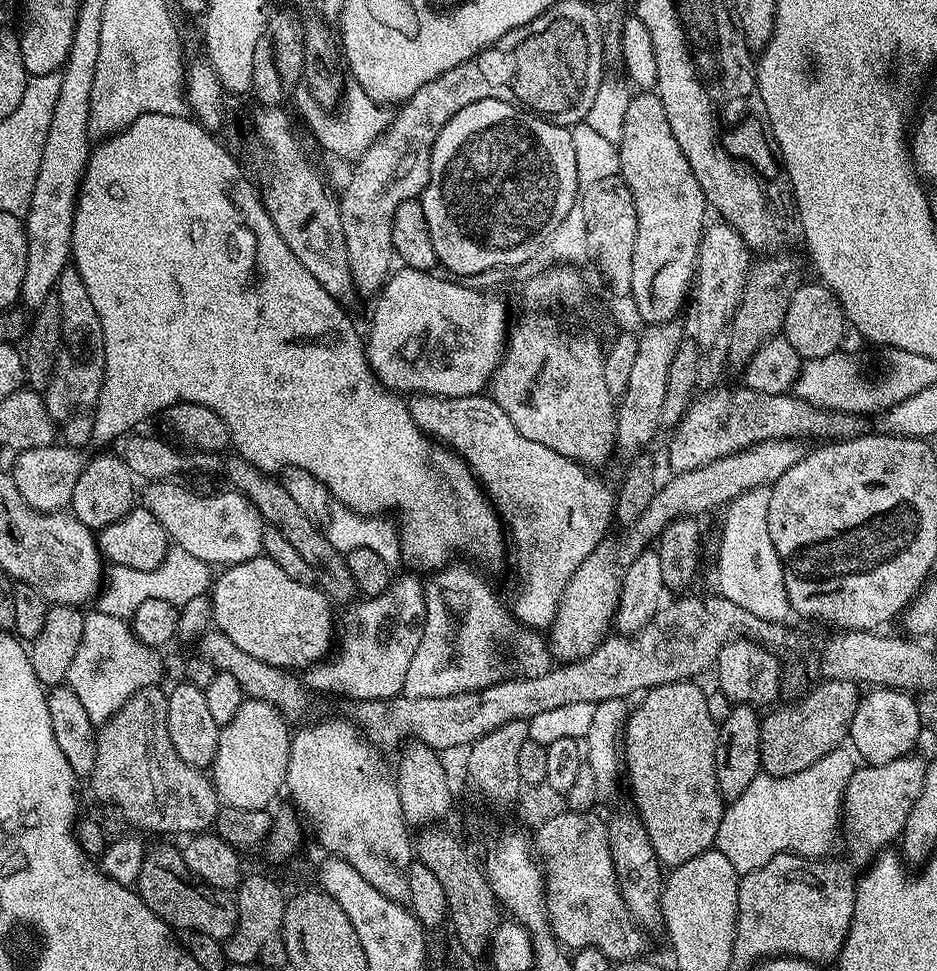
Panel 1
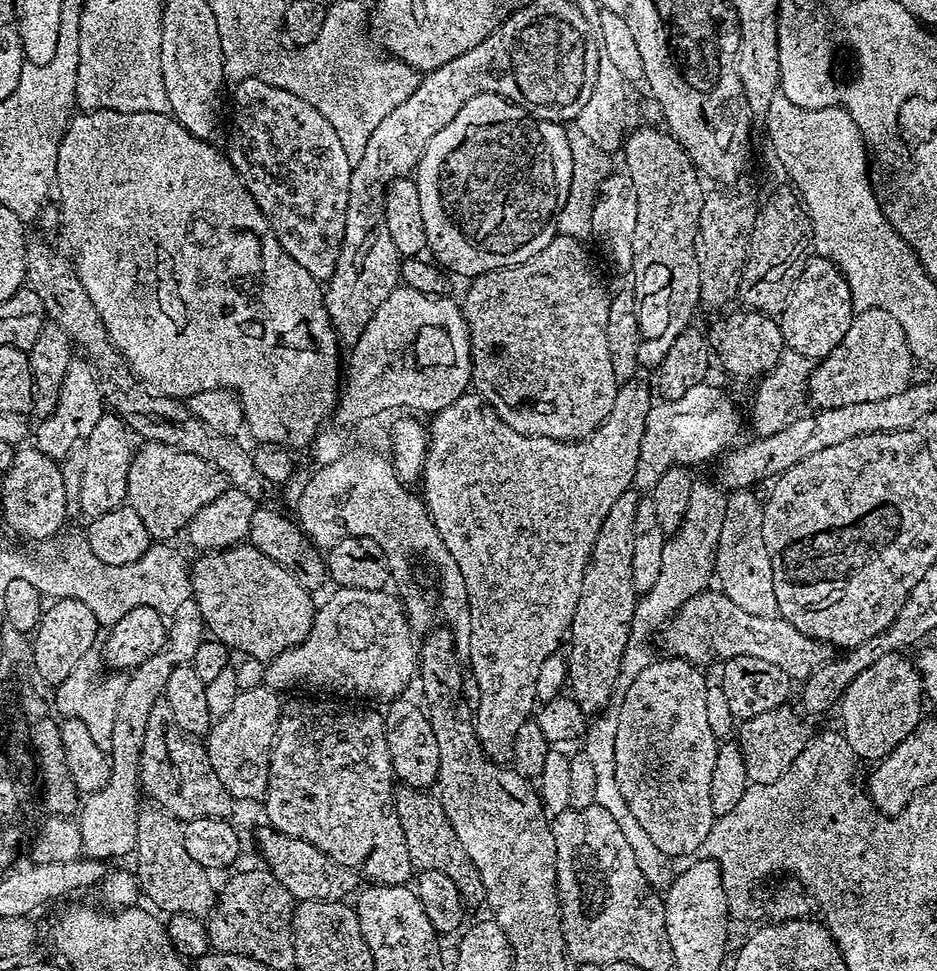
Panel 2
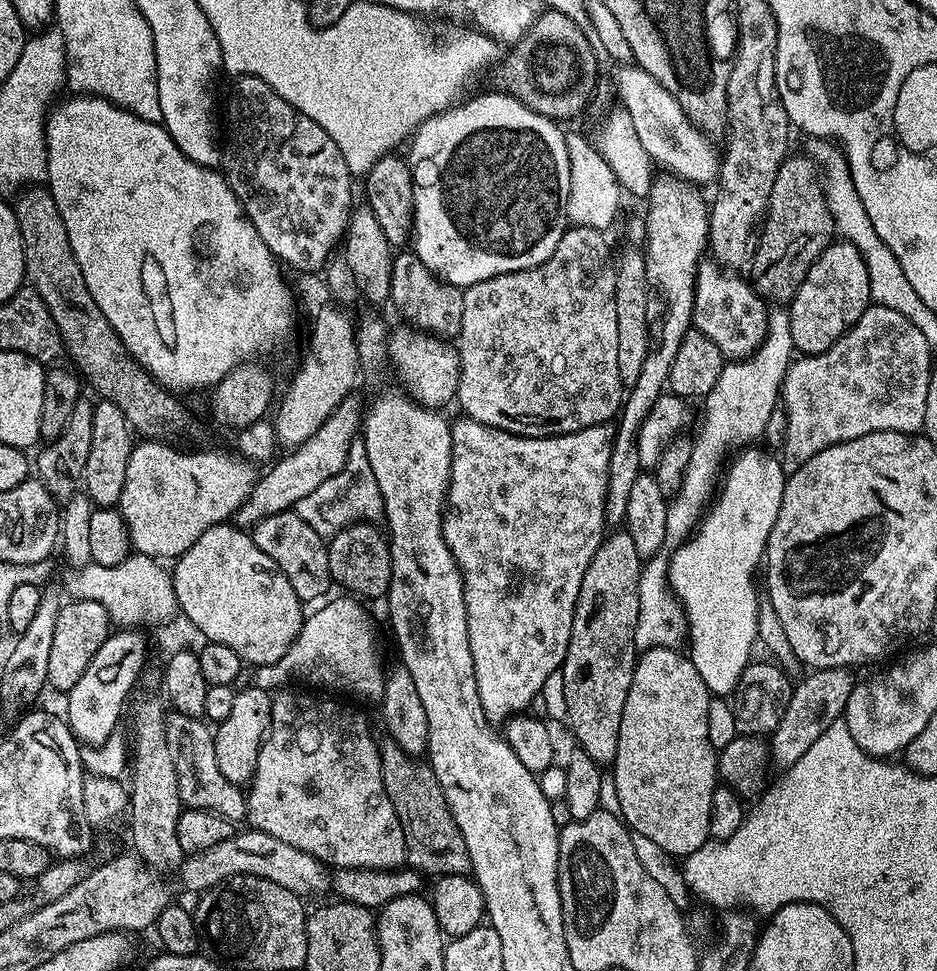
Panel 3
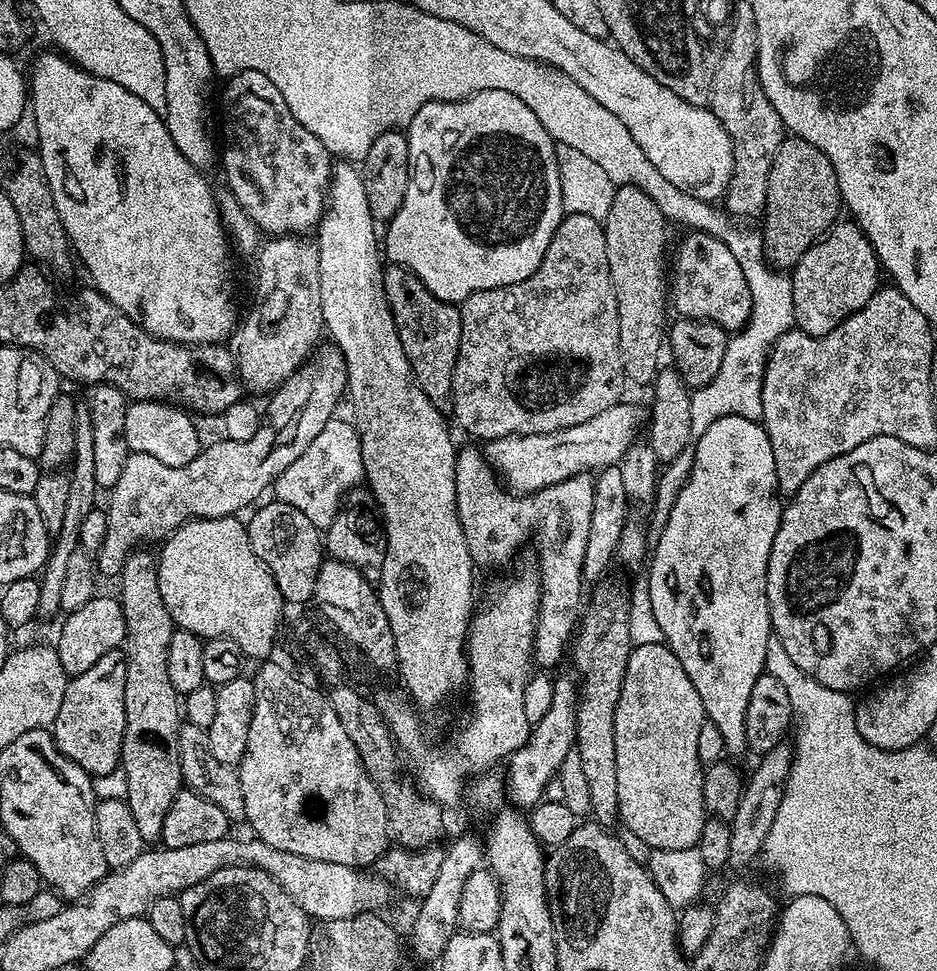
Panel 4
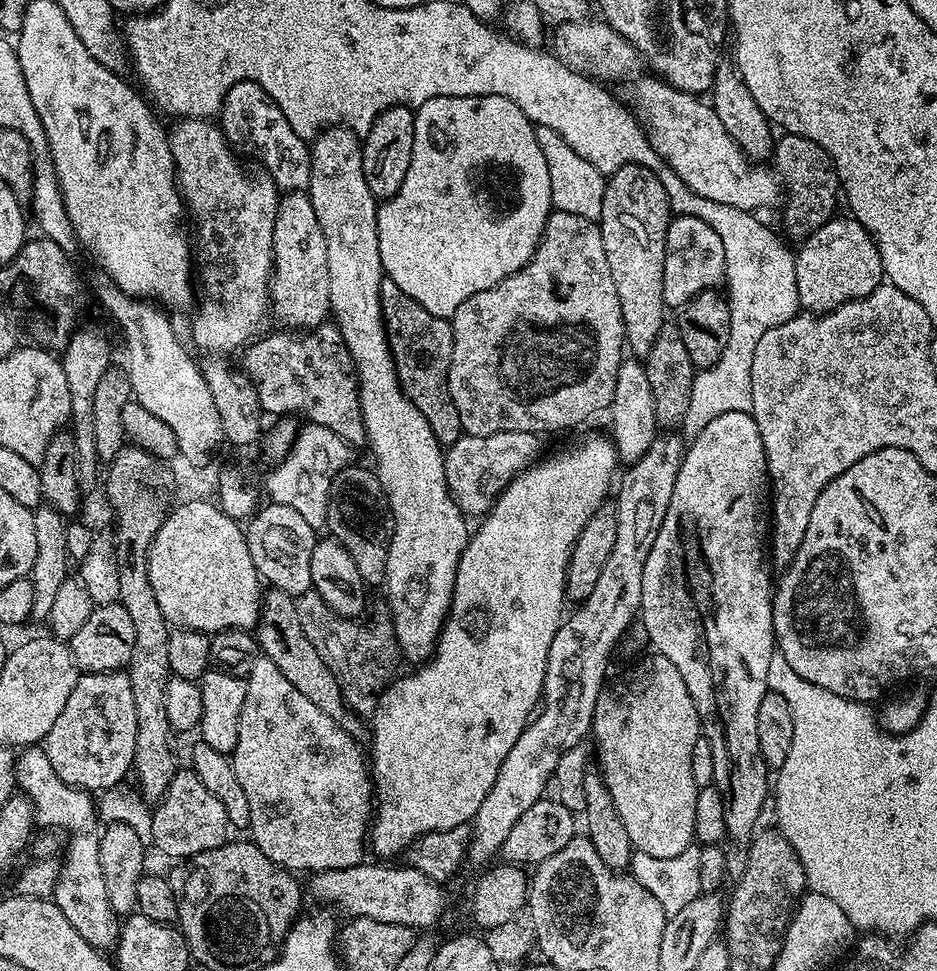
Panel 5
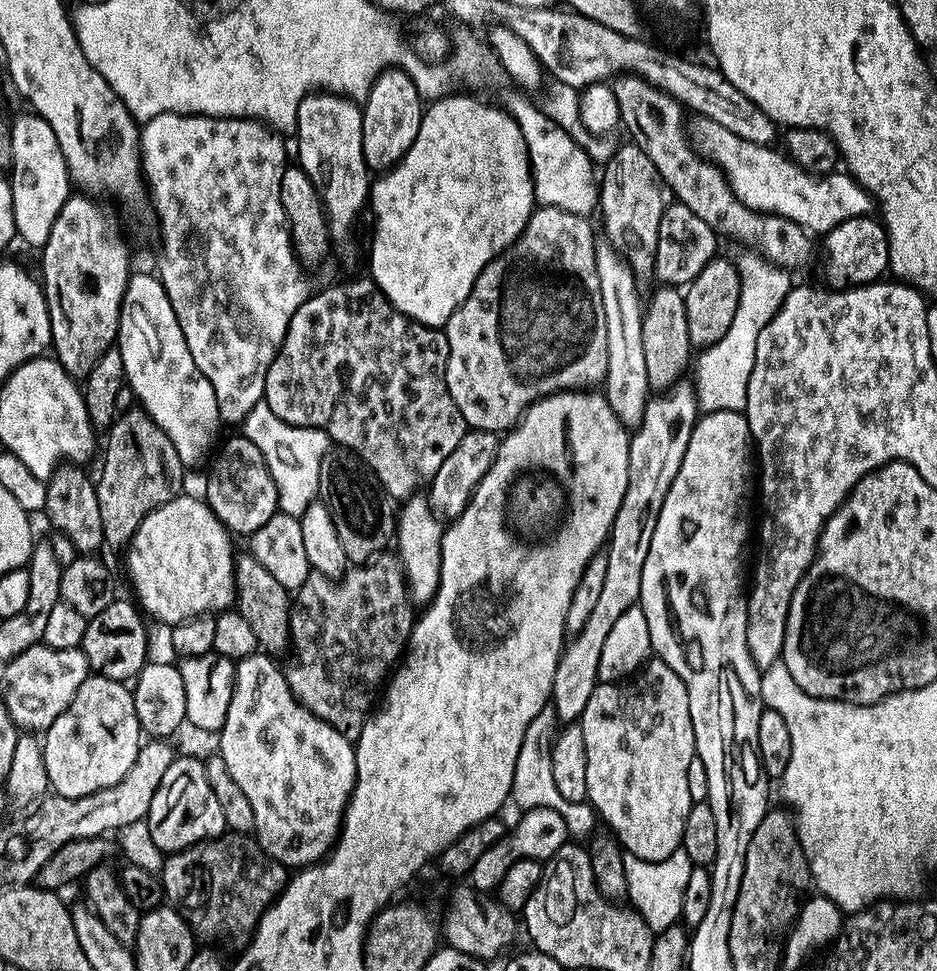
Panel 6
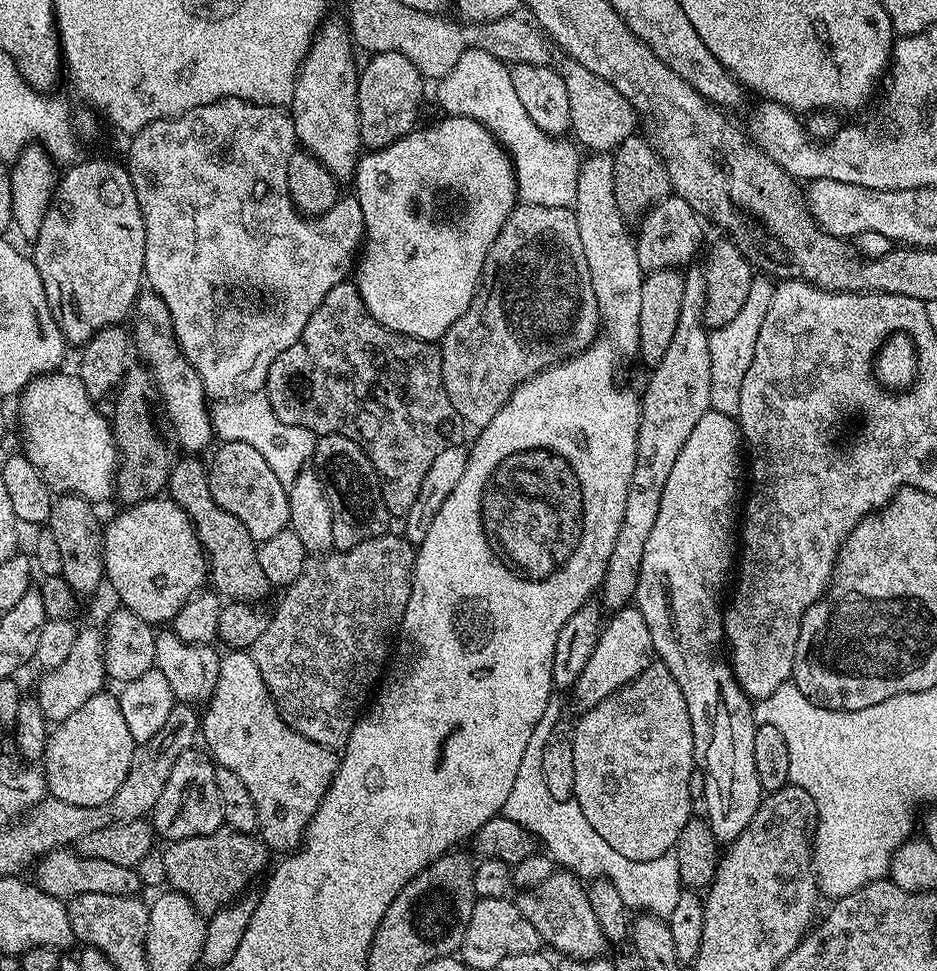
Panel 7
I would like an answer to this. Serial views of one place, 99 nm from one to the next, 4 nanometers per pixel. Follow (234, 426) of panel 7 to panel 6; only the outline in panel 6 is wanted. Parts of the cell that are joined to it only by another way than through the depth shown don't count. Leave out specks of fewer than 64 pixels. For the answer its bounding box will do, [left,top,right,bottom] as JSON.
[242,402,330,518]

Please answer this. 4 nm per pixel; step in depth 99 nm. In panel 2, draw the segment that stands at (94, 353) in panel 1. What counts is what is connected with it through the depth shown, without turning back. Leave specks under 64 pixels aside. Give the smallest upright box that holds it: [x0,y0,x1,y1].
[35,358,106,462]

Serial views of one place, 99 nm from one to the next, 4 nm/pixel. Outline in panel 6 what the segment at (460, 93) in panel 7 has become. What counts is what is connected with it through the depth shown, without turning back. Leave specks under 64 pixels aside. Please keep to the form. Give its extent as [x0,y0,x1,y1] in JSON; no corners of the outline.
[502,90,600,217]

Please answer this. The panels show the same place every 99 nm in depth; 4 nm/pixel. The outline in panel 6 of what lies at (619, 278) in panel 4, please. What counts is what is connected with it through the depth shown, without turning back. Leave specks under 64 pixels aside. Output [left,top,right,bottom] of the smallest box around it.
[598,142,673,280]

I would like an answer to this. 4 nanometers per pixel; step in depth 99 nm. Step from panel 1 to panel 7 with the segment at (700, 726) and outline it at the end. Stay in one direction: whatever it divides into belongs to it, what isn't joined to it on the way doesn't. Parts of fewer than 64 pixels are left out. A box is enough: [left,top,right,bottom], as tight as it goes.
[574,662,696,862]

